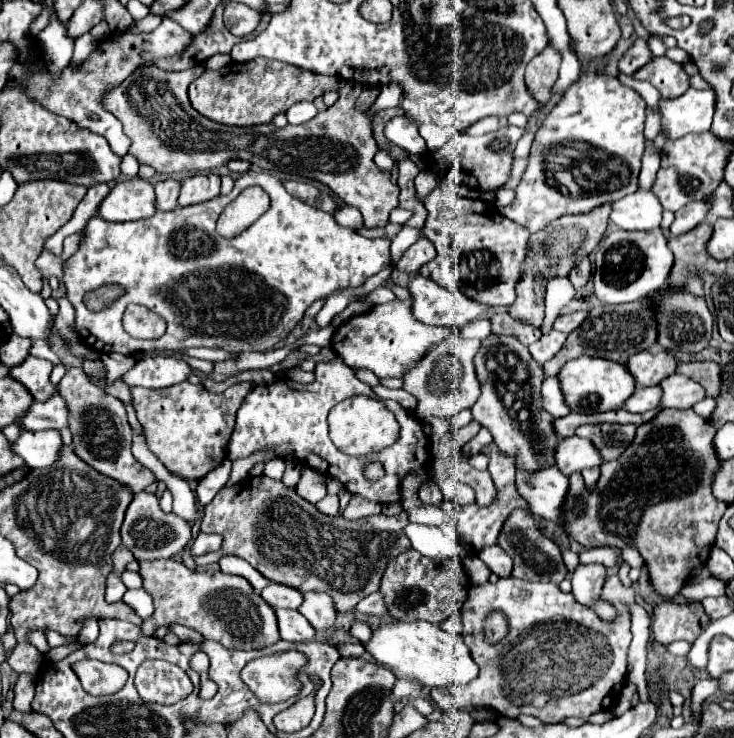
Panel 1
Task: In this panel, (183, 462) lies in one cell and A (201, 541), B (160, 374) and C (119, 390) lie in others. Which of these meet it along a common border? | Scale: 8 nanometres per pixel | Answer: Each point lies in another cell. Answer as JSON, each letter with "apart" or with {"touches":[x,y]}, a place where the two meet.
{"A":"apart","B":{"touches":[158,388]},"C":{"touches":[131,395]}}

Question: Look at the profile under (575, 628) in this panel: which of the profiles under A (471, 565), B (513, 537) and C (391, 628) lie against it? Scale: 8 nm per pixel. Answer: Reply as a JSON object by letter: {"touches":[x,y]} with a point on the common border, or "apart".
{"A":{"touches":[480,584]},"B":{"touches":[535,581]},"C":{"touches":[472,659]}}

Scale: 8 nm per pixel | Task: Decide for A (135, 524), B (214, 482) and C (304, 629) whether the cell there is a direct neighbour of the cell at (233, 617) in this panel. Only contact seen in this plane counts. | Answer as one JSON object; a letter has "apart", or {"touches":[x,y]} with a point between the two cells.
{"A":{"touches":[155,559]},"B":"apart","C":{"touches":[277,624]}}

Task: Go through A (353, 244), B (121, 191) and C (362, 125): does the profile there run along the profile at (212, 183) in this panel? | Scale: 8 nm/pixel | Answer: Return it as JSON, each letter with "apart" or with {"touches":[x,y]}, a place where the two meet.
{"A":{"touches":[199,202]},"B":"apart","C":{"touches":[201,171]}}

